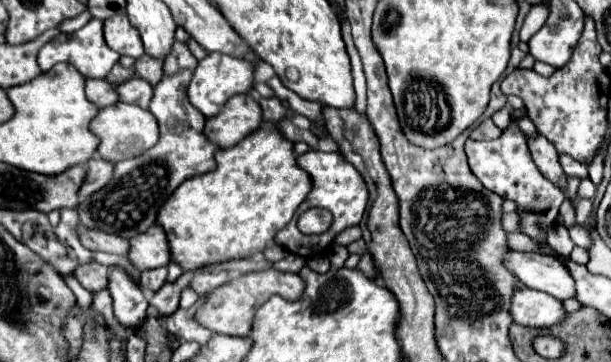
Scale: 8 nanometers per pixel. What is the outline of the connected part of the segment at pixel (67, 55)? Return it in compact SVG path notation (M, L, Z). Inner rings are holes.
M90 19L82 29L78 29L76 33L60 33L58 37L54 37L52 41L48 41L40 53L38 53L38 65L42 69L42 73L46 73L48 69L52 69L56 63L64 61L74 65L86 79L104 79L110 69L114 67L114 63L118 61L118 53L114 53L102 35L102 21L100 19Z

